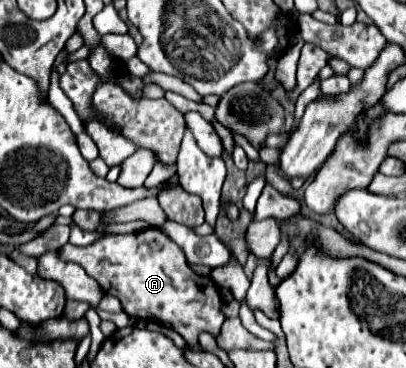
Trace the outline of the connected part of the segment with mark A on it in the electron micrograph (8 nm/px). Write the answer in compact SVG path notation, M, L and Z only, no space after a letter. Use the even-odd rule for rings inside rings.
M145 229L131 235L103 237L89 247L75 247L67 243L61 249L61 257L79 263L89 277L93 277L101 289L117 297L127 315L151 321L169 321L177 333L185 337L195 351L201 351L197 341L201 331L217 335L225 315L221 313L221 297L211 279L195 275L185 259L185 253L171 241L161 229ZM177 321L189 321L189 327L181 327Z

